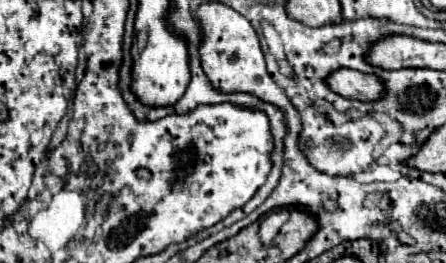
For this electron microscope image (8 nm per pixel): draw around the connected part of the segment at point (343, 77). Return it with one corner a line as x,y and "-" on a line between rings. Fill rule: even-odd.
338,69
330,75
328,85
334,93
356,99
356,101
376,101
384,95
384,83
378,75
360,73
354,69

